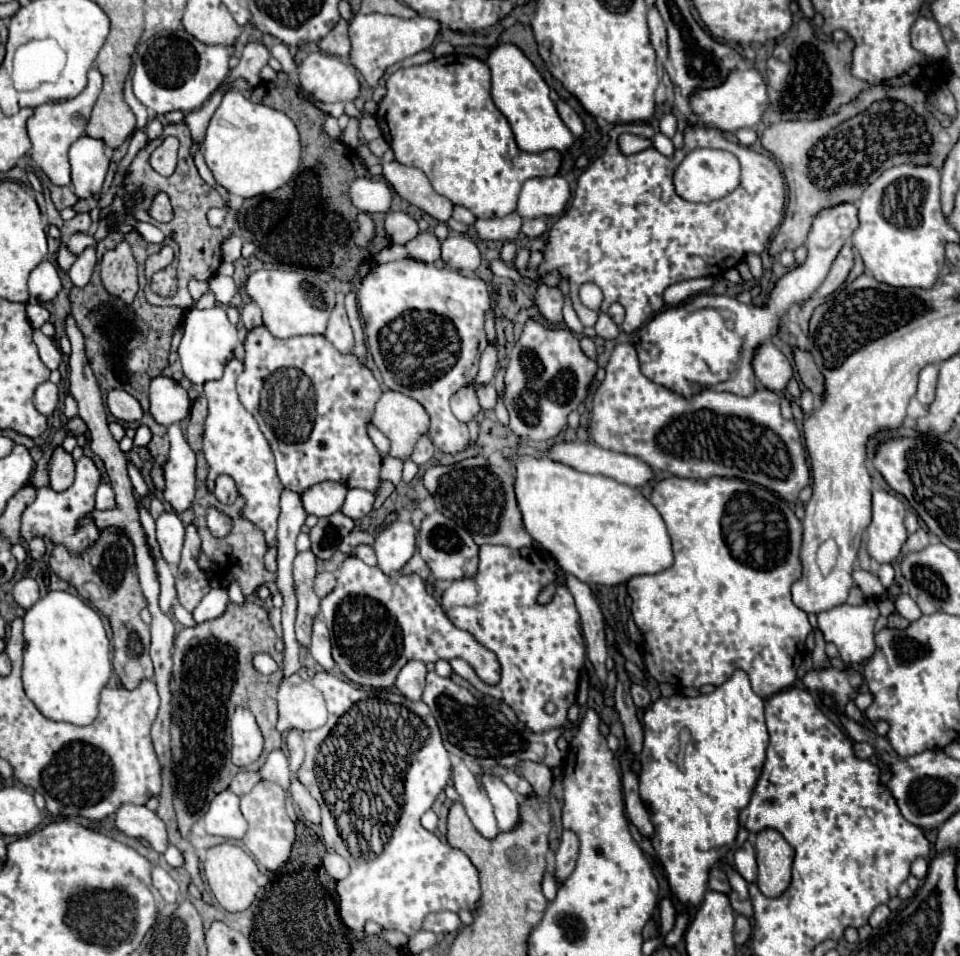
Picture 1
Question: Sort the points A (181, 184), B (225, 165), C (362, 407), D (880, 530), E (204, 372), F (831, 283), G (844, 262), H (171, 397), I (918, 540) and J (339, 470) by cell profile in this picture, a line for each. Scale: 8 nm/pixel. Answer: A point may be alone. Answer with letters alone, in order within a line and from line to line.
A
B
C J
D
E
F G
H
I

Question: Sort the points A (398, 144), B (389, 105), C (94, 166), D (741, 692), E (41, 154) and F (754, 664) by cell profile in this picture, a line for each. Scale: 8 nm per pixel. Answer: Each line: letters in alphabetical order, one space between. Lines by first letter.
A B
C
D
E
F

